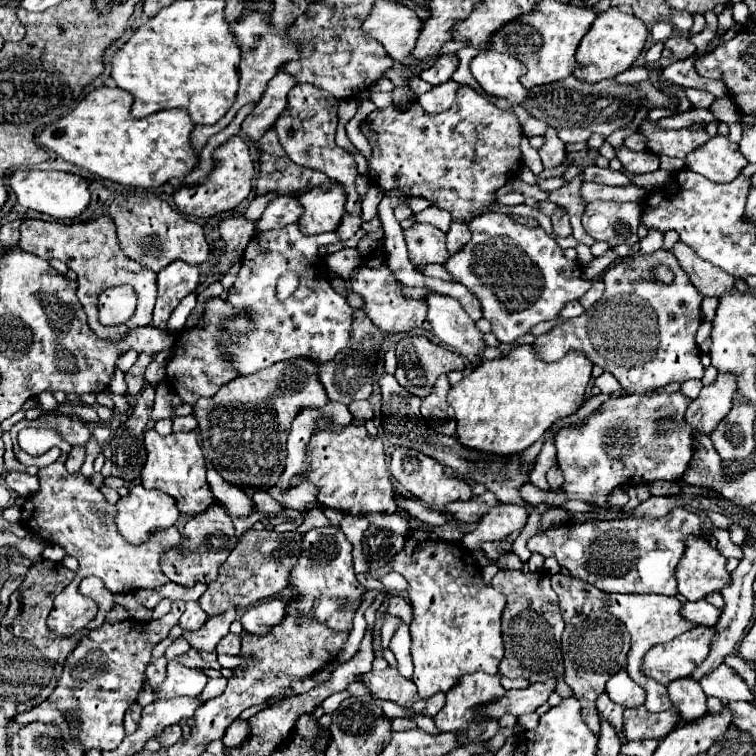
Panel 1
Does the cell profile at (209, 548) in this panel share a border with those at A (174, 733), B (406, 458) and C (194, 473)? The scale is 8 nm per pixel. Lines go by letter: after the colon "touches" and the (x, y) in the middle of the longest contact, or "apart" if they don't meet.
A: apart
B: apart
C: touches (204, 509)

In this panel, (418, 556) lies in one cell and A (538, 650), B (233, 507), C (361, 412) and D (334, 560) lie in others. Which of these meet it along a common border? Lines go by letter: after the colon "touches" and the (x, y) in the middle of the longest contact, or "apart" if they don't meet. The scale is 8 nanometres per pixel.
A: touches (500, 622)
B: apart
C: apart
D: apart

